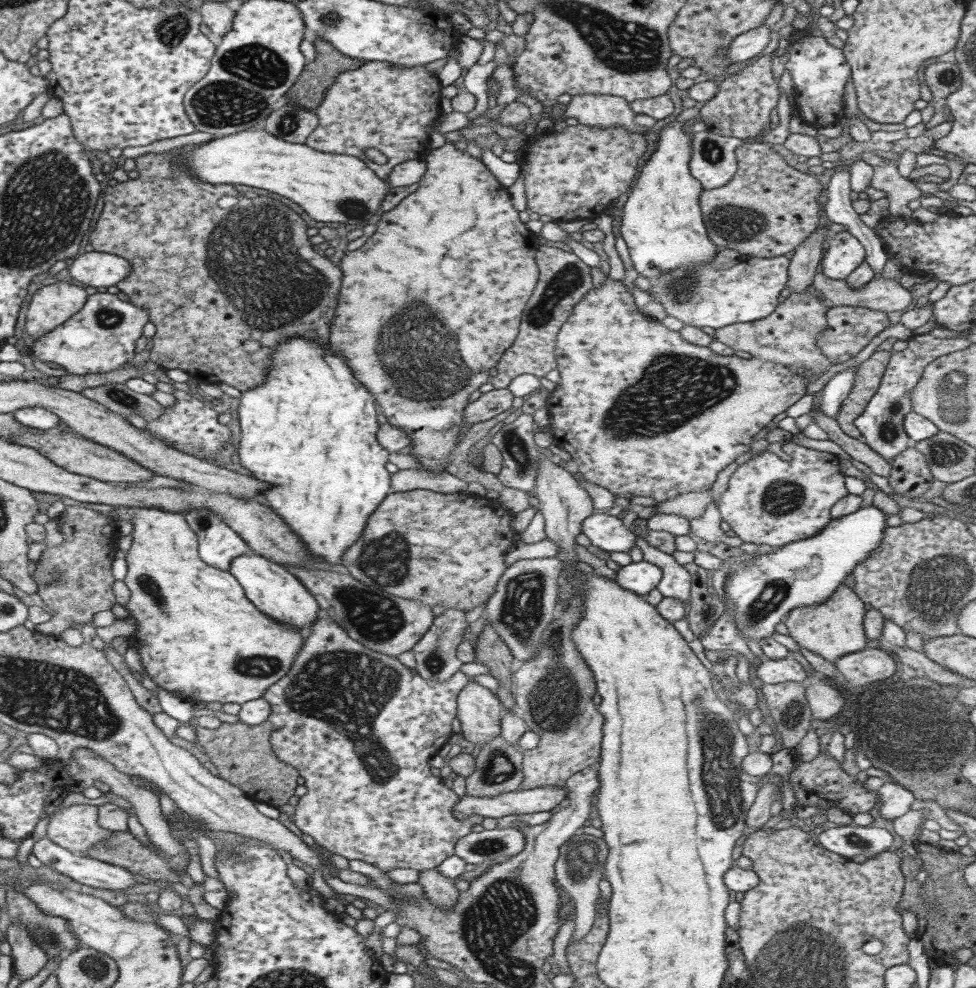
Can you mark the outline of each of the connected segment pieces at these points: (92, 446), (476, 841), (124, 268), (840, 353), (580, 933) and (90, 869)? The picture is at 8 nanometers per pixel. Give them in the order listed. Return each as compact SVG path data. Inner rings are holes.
M28 428L28 431L24 429L24 431L16 431L16 433L10 435L10 442L36 449L54 464L74 474L92 477L104 482L146 482L146 480L152 480L156 476L154 471L134 462L128 456L84 438L69 429L65 431L58 429L41 431L40 429Z
M516 828L503 830L484 830L483 832L472 832L458 839L455 846L455 854L462 857L468 864L482 864L486 861L502 862L504 857L510 858L520 853L526 846L525 832Z
M91 251L78 255L68 270L70 278L77 282L94 288L109 287L122 282L132 272L132 263L115 254Z
M830 307L826 312L826 323L828 326L824 328L824 332L820 334L818 338L817 346L822 354L826 356L826 359L831 362L831 364L838 364L844 362L853 356L856 356L862 349L864 349L874 336L878 336L882 330L884 330L889 324L887 312L872 310L866 307Z
M582 832L570 836L560 846L559 857L555 862L555 878L558 886L564 888L575 903L575 926L569 944L576 944L580 938L584 938L596 920L596 902L600 896L598 883L605 872L605 862L608 856L608 845L603 838L599 838Z
M48 837L40 838L32 848L34 856L44 867L52 866L54 870L74 880L74 886L92 886L122 890L138 882L133 873L124 867L103 862L82 854L71 853Z

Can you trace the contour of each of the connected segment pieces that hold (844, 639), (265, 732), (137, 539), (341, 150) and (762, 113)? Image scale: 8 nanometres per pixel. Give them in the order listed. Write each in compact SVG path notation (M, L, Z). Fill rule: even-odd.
M842 584L832 594L832 598L824 603L816 603L816 606L804 605L802 608L794 608L786 615L784 623L788 627L789 636L797 644L812 651L829 661L837 661L848 653L858 652L867 645L866 635L863 629L863 621L866 613L866 603L858 597L852 589Z
M267 719L258 726L250 726L242 721L222 722L216 729L207 729L197 723L195 731L196 743L204 747L222 779L239 787L249 798L278 807L288 803L288 799L294 796L299 774L296 768L282 762L274 754L270 744L272 729L272 722Z
M150 507L133 509L135 510L135 514L130 519L133 524L133 530L131 532L132 544L130 550L127 551L128 574L126 574L126 578L123 580L131 594L125 607L129 611L132 611L129 618L134 619L138 625L138 629L133 636L136 637L138 644L140 644L137 650L142 658L142 668L148 674L148 678L156 684L156 688L153 691L154 695L157 696L158 690L161 689L170 691L173 695L188 703L219 702L222 704L230 702L244 704L244 702L248 702L249 700L261 698L263 693L272 684L279 682L282 677L288 674L289 667L292 667L294 664L296 656L298 656L298 652L300 652L304 644L305 639L302 637L301 632L297 629L286 627L285 624L280 624L280 622L274 621L266 617L263 613L260 613L256 609L256 605L252 604L245 596L244 588L229 571L222 571L205 564L200 559L198 553L198 537L186 522L183 514L166 512L166 510Z
M366 61L360 68L340 74L326 90L320 105L314 111L319 123L308 136L305 144L320 152L356 156L367 163L368 168L376 172L376 176L386 180L392 169L400 162L427 160L427 156L432 150L430 126L434 125L443 114L441 110L442 90L439 79L436 75L428 73L424 65L396 69L390 67L388 63ZM368 148L374 148L385 154L387 162L380 165L370 160L362 152Z
M774 52L758 58L720 84L719 94L704 104L698 116L708 127L707 131L738 139L756 138L762 132L771 131L770 113L776 108L780 95L778 82L773 78L772 58Z

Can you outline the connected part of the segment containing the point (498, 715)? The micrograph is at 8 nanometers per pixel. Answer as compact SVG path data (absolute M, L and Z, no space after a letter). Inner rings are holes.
M470 678L457 699L457 717L463 738L474 745L490 743L490 739L500 735L502 716L501 700L488 688Z

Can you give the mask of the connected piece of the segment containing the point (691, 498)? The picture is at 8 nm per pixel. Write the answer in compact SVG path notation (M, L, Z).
M711 490L685 492L672 499L656 503L654 505L654 514L676 514L684 516L690 521L692 518L702 516L704 508L708 508L706 504L712 504L714 501Z

